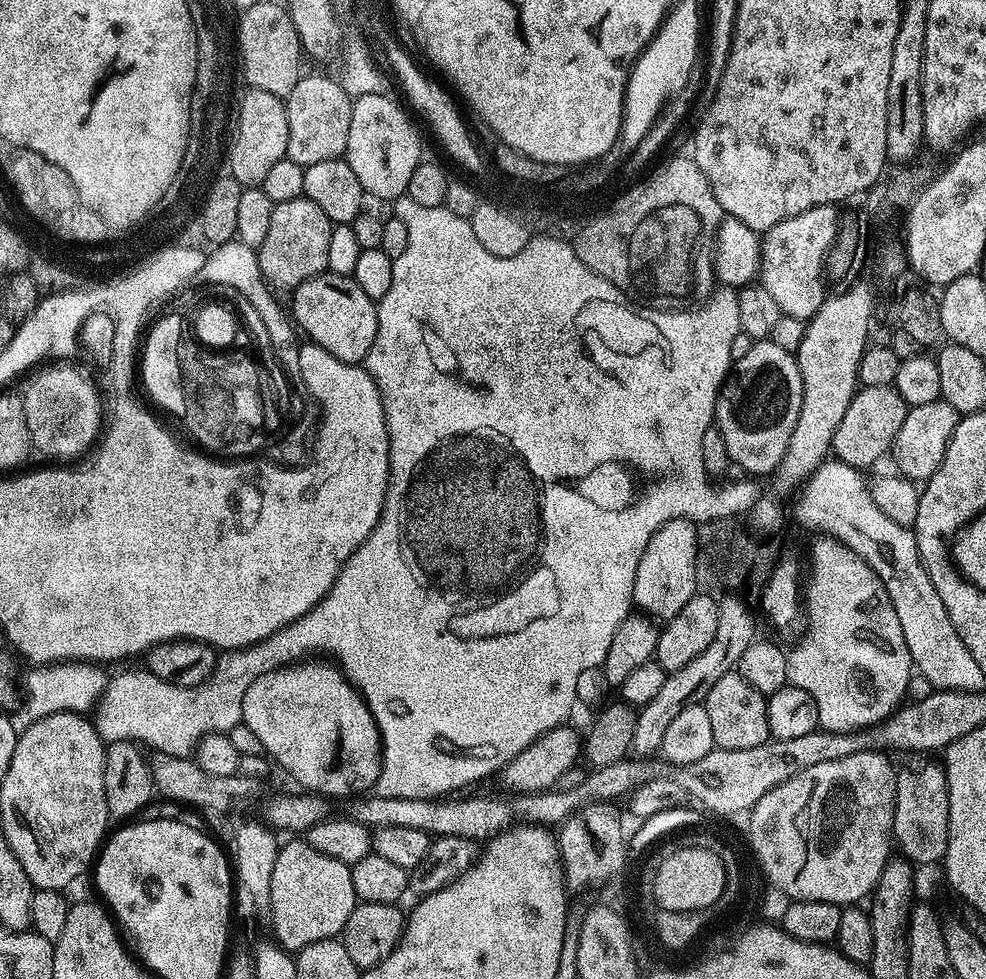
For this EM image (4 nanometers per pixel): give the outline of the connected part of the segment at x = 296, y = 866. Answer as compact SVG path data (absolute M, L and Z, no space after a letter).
M292 838L289 844L281 843L274 861L270 879L270 910L275 943L289 954L322 939L336 938L346 926L346 918L356 909L351 867L338 858L326 858L318 854L307 839Z

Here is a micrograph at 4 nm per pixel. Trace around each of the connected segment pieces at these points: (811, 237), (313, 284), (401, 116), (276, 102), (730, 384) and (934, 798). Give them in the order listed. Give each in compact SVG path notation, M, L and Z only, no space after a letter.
M831 204L811 208L794 218L786 218L786 222L778 222L778 226L763 233L758 284L774 298L783 315L807 322L826 299L826 259L836 238L836 212Z
M325 271L321 275L302 282L302 286L298 286L291 293L290 299L292 299L290 315L297 329L303 335L305 332L308 335L305 337L311 343L322 346L322 350L334 354L334 358L338 358L347 364L363 365L367 361L370 354L370 346L374 346L374 334L378 330L377 301L366 298L366 294L362 291L362 286L358 286L356 280L353 280L351 276L336 276L333 272Z
M364 94L353 99L350 138L346 138L344 156L369 197L395 202L407 193L410 177L422 163L422 155L419 130L391 98L388 94Z
M248 88L240 102L236 135L232 147L228 150L227 171L241 186L263 185L268 170L287 157L287 137L288 123L284 100L274 94L268 94L266 90Z
M769 338L757 339L743 358L734 361L716 399L714 424L726 442L729 461L742 466L746 474L767 477L775 473L801 410L802 374L795 355Z
M943 763L928 764L917 776L897 775L892 835L898 848L904 851L901 853L913 865L939 865L943 861L948 849L949 822L948 773Z

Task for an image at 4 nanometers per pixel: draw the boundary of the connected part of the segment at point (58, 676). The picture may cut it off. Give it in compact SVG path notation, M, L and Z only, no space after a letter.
M59 661L50 665L37 665L33 667L29 676L24 680L24 692L25 701L21 705L21 708L10 714L11 725L16 735L24 733L30 728L36 721L40 721L44 717L48 717L50 714L58 712L78 712L81 714L87 713L90 709L93 709L100 699L102 693L104 693L106 685L108 685L109 675L101 669L101 665L92 663L91 661Z

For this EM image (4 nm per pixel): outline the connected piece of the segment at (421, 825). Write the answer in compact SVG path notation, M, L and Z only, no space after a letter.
M627 756L618 762L593 769L590 776L568 790L560 788L539 794L524 794L513 799L516 801L509 808L506 801L495 800L492 796L468 796L465 800L456 800L460 798L411 800L410 798L386 798L375 794L361 794L347 801L346 816L347 819L358 822L369 830L386 826L410 826L410 830L422 830L432 838L464 836L468 840L487 842L513 823L512 816L524 816L520 818L527 818L532 822L543 822L548 826L559 826L588 803L618 800L621 795L621 798L629 795L638 786L655 779L669 779L670 782L676 782L676 776L672 776L672 772L684 772L684 764L670 764L662 756Z

